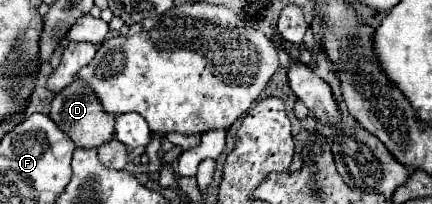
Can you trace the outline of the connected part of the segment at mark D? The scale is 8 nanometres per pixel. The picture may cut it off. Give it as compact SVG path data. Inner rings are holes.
M74 80L70 86L66 86L64 90L60 90L56 94L54 102L52 102L50 118L56 122L56 126L62 132L66 132L72 138L72 142L78 148L98 148L98 146L102 146L104 142L108 142L114 136L114 118L116 116L108 114L100 106L100 102L98 102L92 86L88 86L86 82Z

